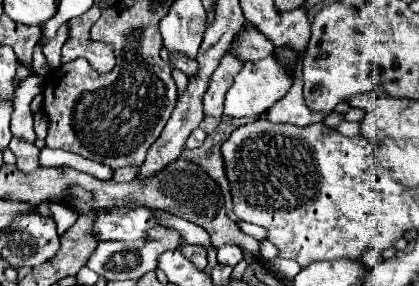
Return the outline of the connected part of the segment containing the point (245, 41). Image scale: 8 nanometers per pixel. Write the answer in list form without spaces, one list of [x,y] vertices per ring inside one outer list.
[[[249,22],[243,26],[243,30],[237,32],[233,42],[233,54],[243,60],[261,60],[273,50],[273,42],[269,42],[269,38],[265,38],[255,26],[249,26]]]

